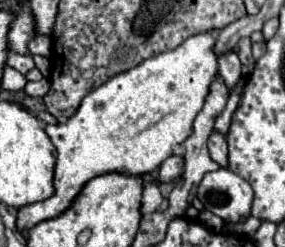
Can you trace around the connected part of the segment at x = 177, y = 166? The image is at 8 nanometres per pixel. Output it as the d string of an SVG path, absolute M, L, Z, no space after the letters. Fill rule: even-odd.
M170 156L162 162L160 170L158 170L158 180L160 182L174 182L176 178L180 178L184 172L184 158L182 156Z

